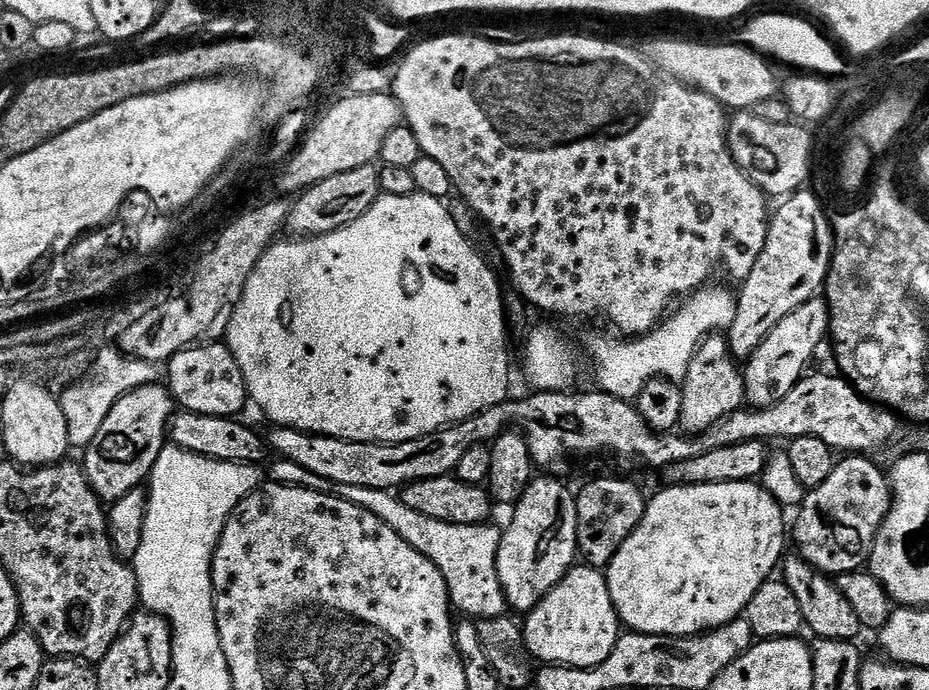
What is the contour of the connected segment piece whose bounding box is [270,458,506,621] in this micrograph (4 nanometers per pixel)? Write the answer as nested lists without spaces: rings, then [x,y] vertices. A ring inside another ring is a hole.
[[[280,458],[275,462],[277,464],[272,468],[271,483],[291,484],[293,488],[327,492],[330,496],[337,496],[354,506],[365,508],[370,514],[386,522],[390,530],[397,532],[407,544],[414,546],[414,550],[434,562],[448,587],[451,607],[457,613],[465,612],[465,617],[475,618],[477,621],[505,615],[506,601],[496,565],[502,535],[499,527],[491,528],[491,523],[488,522],[470,526],[438,522],[434,518],[426,518],[426,514],[418,514],[418,510],[410,510],[410,506],[402,503],[399,495],[391,491],[366,486],[342,486],[338,482],[322,478],[319,474],[310,474],[310,470],[302,470],[302,466],[289,460]]]

